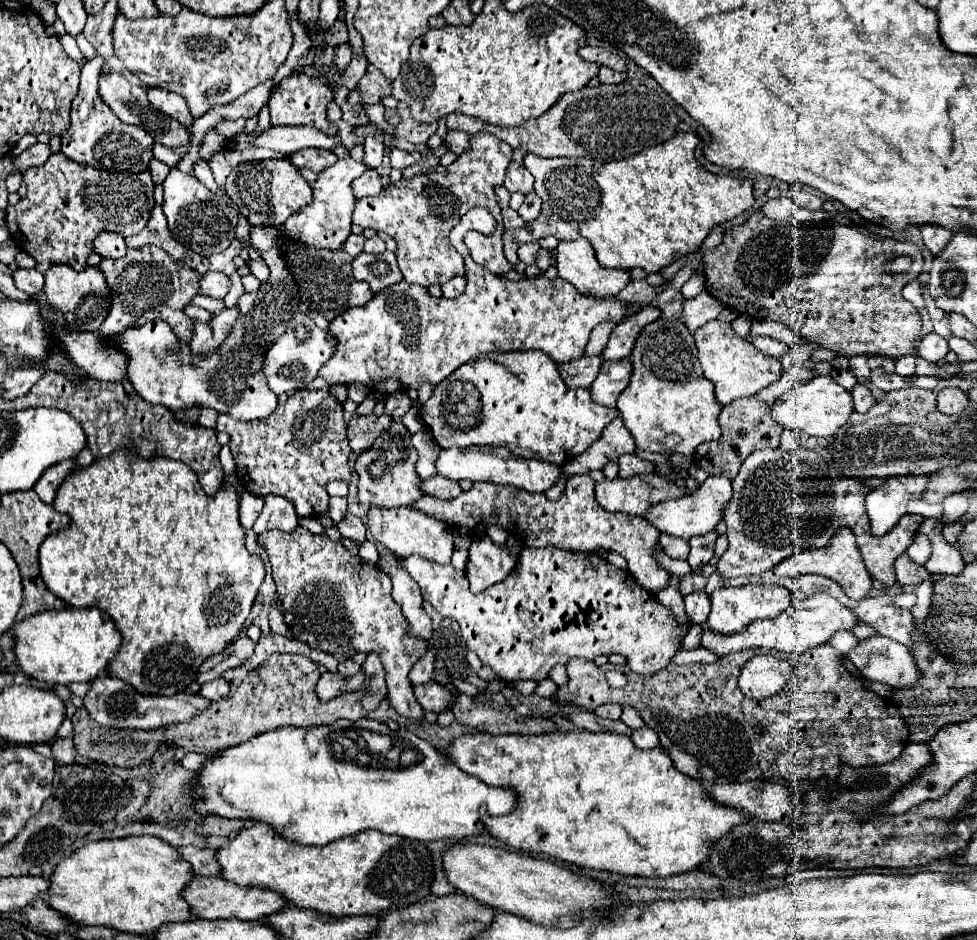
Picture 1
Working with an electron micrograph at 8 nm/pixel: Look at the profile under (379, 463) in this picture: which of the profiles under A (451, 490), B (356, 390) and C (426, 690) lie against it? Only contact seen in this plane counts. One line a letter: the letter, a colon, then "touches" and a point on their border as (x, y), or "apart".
A: touches (420, 488)
B: apart
C: apart

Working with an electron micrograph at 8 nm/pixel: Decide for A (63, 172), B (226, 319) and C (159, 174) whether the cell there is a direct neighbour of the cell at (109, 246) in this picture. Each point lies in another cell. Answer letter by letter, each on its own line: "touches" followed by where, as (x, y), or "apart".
A: touches (106, 231)
B: apart
C: apart

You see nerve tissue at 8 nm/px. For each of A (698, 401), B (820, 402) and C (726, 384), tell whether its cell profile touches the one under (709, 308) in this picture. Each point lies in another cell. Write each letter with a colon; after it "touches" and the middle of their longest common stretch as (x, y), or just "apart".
A: touches (687, 327)
B: apart
C: touches (704, 323)

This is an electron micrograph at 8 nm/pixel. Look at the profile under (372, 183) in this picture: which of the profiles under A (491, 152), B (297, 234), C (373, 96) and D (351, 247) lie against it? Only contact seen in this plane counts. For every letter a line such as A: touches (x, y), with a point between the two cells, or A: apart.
A: touches (371, 195)
B: touches (353, 181)
C: apart
D: apart

